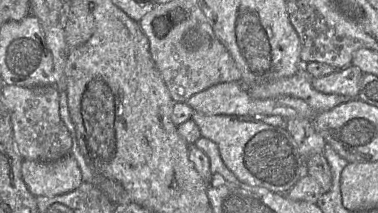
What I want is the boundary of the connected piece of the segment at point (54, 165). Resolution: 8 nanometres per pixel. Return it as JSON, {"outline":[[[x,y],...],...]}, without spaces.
{"outline":[[[71,154],[53,162],[23,160],[21,174],[35,197],[62,195],[75,190],[83,182],[81,170]]]}

